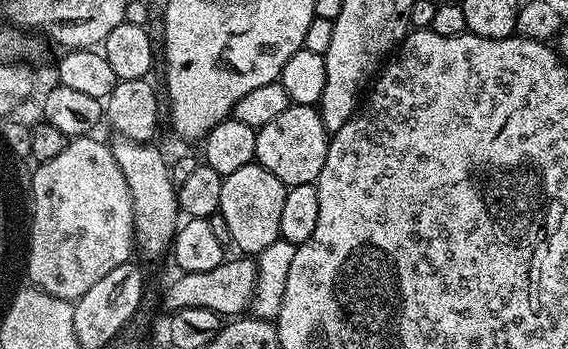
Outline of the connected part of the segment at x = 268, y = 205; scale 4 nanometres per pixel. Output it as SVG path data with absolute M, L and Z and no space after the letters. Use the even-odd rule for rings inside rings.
M256 160L248 162L247 164L243 164L243 168L238 168L235 172L231 172L230 174L224 175L223 177L223 188L225 191L222 193L221 198L219 200L219 211L222 216L227 220L228 231L231 232L231 240L233 241L233 246L236 247L242 255L245 256L258 256L263 252L265 248L274 244L276 240L281 238L281 229L279 228L279 220L283 213L283 200L285 199L285 191L287 187L281 183L279 180L279 176L271 176L271 172L267 172L267 168L263 168Z

